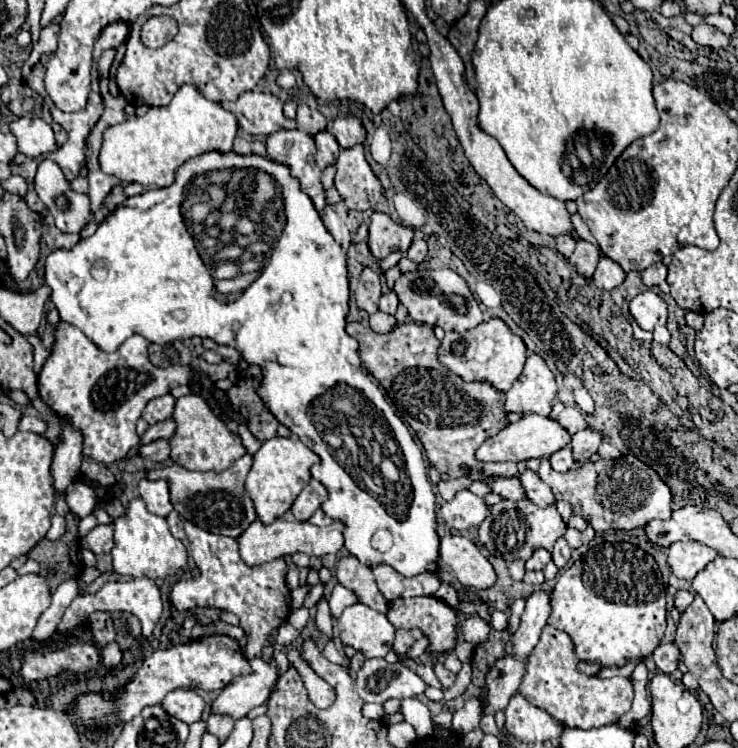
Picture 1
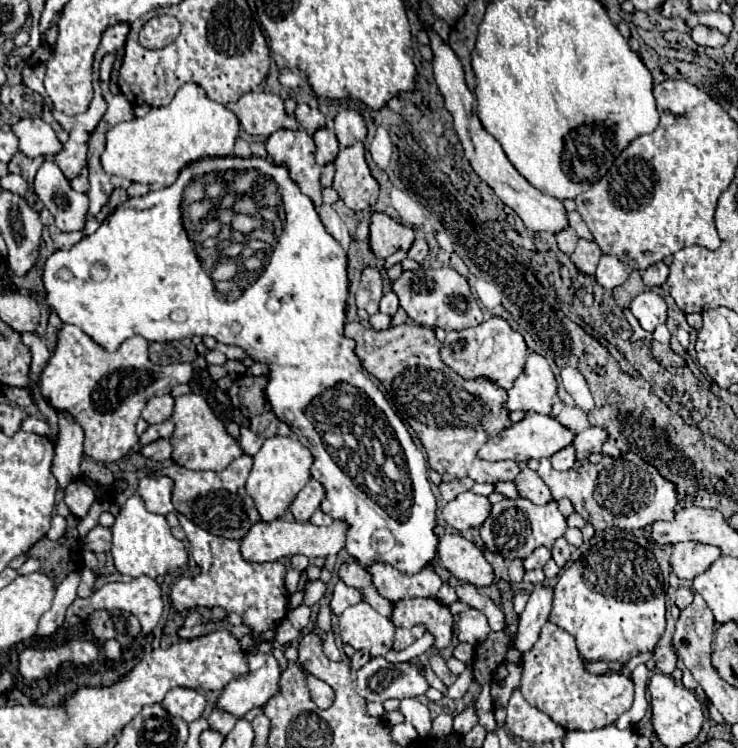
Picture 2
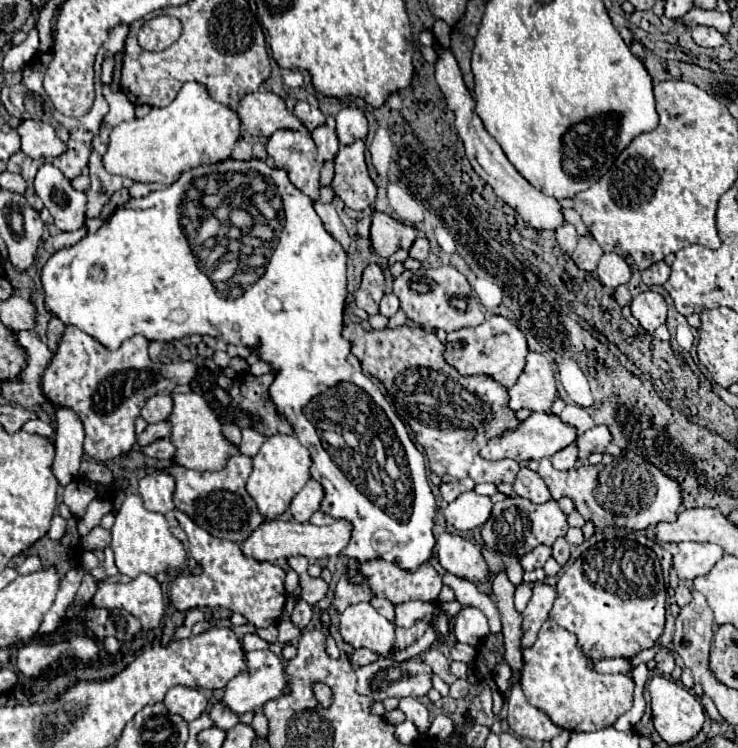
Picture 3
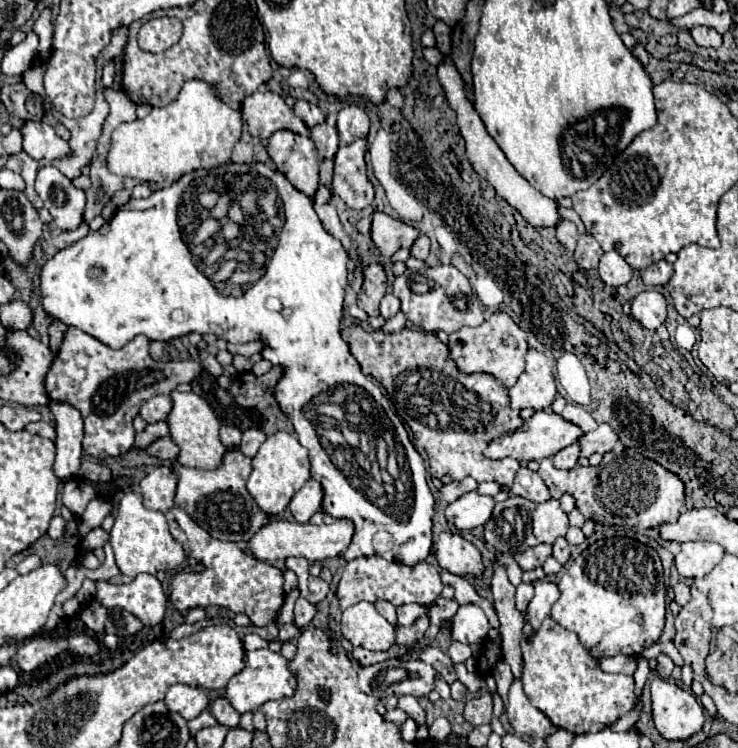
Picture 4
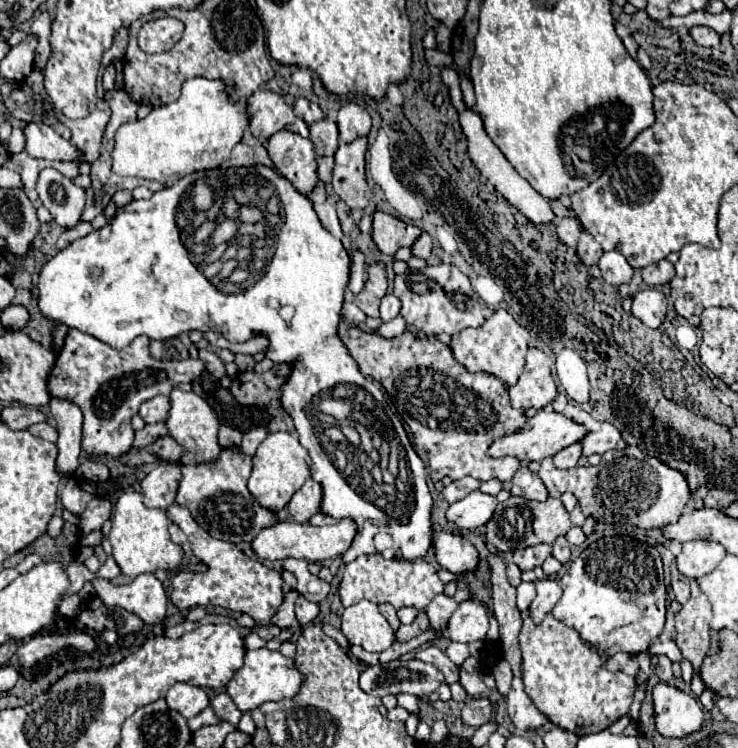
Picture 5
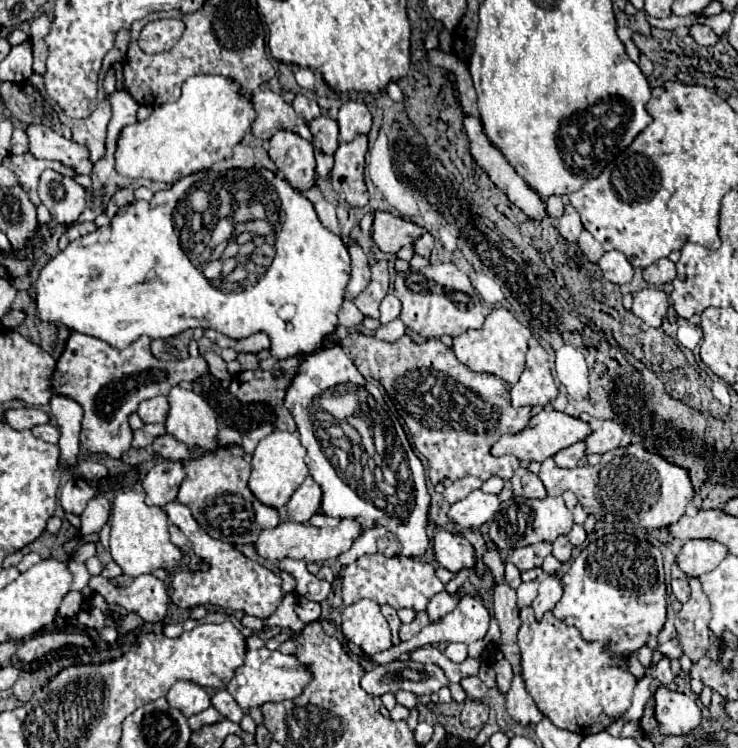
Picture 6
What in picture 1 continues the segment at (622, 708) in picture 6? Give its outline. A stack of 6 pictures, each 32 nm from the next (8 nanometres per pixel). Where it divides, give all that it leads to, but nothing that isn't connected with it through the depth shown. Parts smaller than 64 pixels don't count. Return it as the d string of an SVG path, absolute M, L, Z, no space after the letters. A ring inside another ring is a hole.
M546 624L536 648L530 652L520 694L534 706L546 710L554 720L568 728L600 728L614 724L632 706L632 682L628 678L596 678L578 670L578 656L572 638Z

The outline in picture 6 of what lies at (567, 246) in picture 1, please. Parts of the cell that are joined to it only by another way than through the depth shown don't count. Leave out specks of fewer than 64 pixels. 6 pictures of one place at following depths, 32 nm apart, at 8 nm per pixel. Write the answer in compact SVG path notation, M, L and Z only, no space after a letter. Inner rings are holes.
M566 204L564 206L564 214L558 220L558 230L560 230L560 234L568 242L576 242L578 236L580 236L580 232L584 230L584 226L580 222L580 214L578 214L578 210L572 204Z

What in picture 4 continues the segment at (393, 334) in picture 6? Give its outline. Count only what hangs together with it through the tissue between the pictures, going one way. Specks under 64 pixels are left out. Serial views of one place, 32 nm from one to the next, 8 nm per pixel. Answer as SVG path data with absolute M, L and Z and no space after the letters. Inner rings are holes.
M398 312L392 320L388 320L384 326L382 326L382 332L386 332L386 334L392 334L392 332L400 332L400 330L404 330L406 328L406 320L404 320L404 314L402 312Z

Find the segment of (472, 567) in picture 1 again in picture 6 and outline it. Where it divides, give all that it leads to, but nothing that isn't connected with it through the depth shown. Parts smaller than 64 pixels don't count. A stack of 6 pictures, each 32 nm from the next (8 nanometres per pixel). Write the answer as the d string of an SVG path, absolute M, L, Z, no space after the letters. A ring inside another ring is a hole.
M444 528L436 530L434 538L432 538L432 548L434 548L434 556L436 562L444 568L448 568L450 572L458 572L462 568L472 568L474 566L474 548L470 546L470 542L466 538L462 538L460 534L452 534Z

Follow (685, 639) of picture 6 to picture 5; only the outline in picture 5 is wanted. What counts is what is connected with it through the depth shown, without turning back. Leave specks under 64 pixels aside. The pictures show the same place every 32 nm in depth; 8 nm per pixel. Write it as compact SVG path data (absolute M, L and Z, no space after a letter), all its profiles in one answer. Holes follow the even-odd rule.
M690 580L690 586L692 586L692 596L676 614L676 632L678 632L676 644L682 650L682 656L692 662L694 670L698 670L710 646L708 624L712 620L712 610L698 582Z

